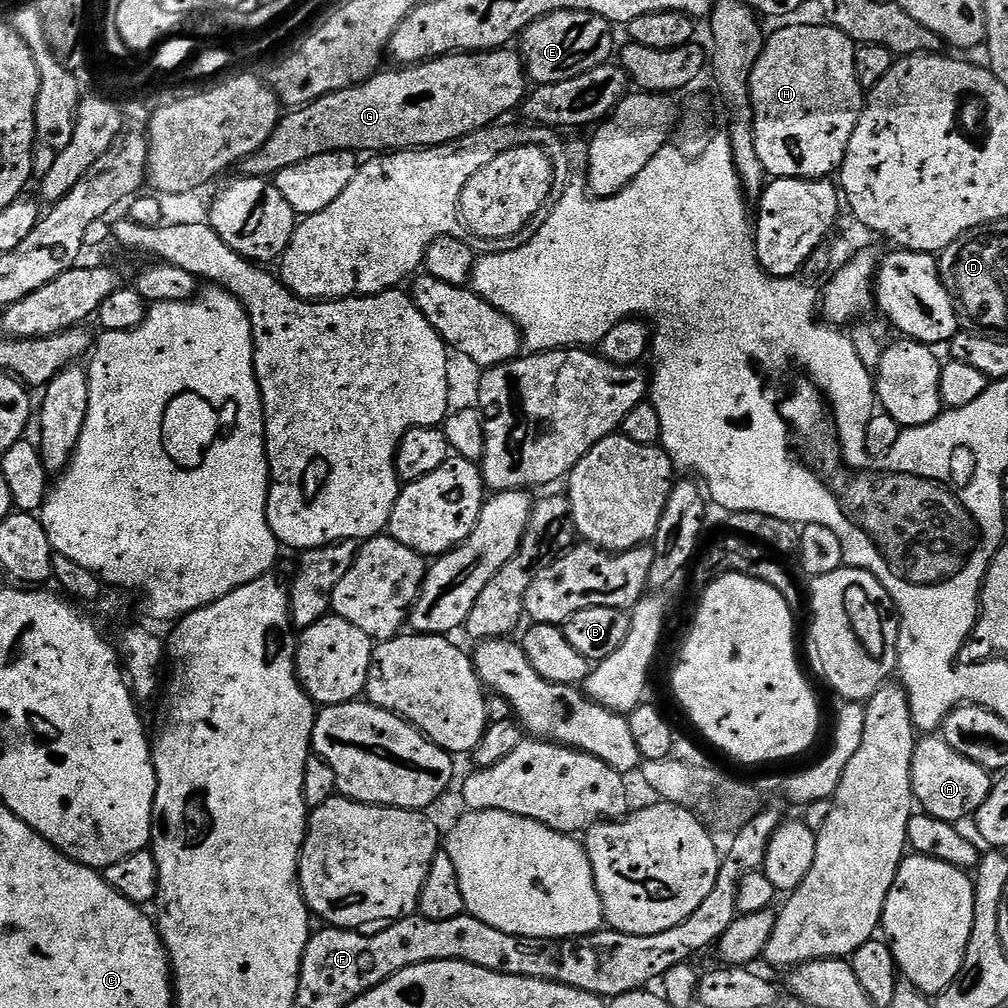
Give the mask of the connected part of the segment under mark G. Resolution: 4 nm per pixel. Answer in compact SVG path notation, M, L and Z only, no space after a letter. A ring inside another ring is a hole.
M507 47L487 52L437 56L434 60L400 66L395 70L397 72L377 71L362 84L331 92L318 98L313 104L305 104L302 108L281 115L274 134L266 138L266 142L253 156L246 157L242 162L243 175L272 178L276 173L286 170L286 166L298 166L298 162L306 162L310 158L318 158L318 154L331 152L391 154L397 150L433 148L439 144L449 144L451 140L460 140L480 128L503 121L507 112L512 112L515 108L517 111L523 105L526 95L526 69L523 59L519 51L509 50Z

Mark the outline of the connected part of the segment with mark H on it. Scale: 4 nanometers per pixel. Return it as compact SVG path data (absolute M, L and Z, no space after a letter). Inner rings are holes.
M792 24L789 28L780 28L769 35L764 42L764 49L752 71L752 105L754 106L754 142L758 146L758 158L762 158L762 166L772 178L791 178L793 180L818 180L828 178L839 169L846 154L846 146L850 146L850 138L854 134L854 126L864 108L865 89L858 86L858 78L854 78L854 54L857 45L842 30L820 24Z

